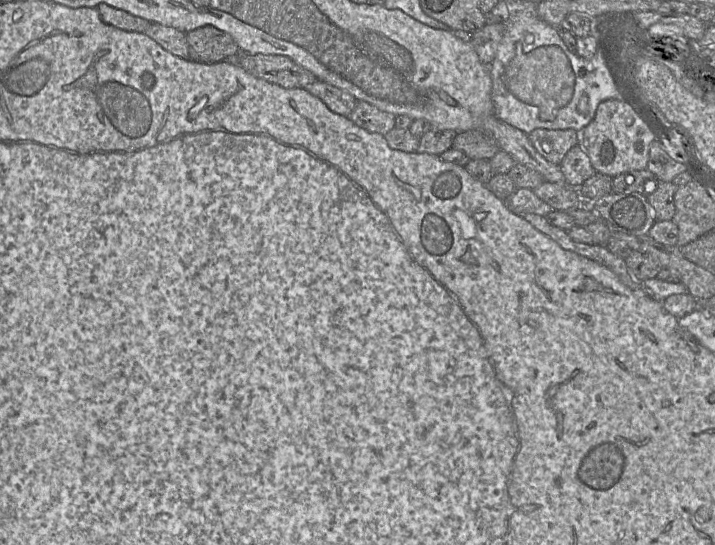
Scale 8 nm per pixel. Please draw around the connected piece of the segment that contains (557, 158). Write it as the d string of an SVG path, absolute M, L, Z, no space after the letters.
M534 129L528 134L536 150L549 162L560 165L566 153L580 144L580 132L574 129Z

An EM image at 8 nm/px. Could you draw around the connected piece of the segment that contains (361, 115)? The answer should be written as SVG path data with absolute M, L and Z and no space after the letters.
M357 101L351 119L361 128L386 135L396 125L396 115L384 112L366 101Z

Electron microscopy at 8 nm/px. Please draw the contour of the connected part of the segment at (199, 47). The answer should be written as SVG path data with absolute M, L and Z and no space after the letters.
M206 25L186 34L189 57L201 63L217 63L232 60L240 49L234 39L226 32Z

